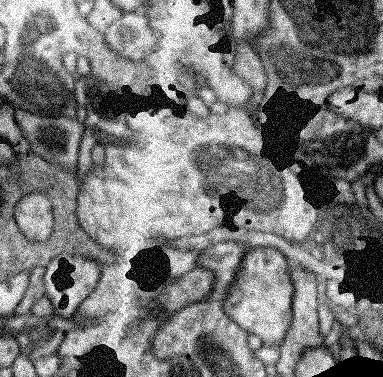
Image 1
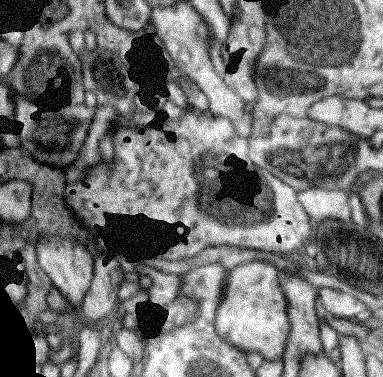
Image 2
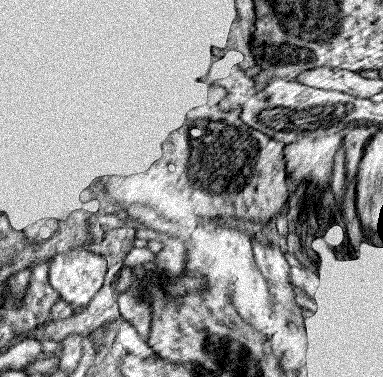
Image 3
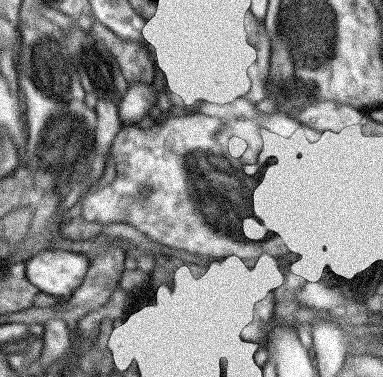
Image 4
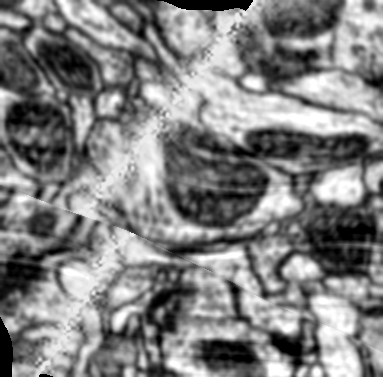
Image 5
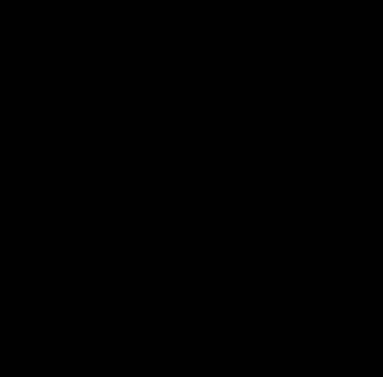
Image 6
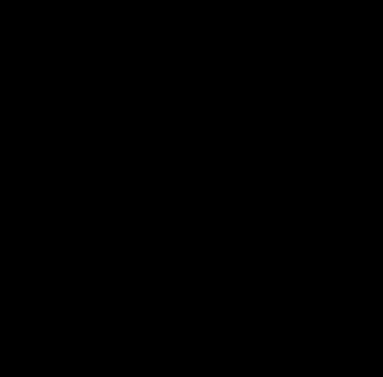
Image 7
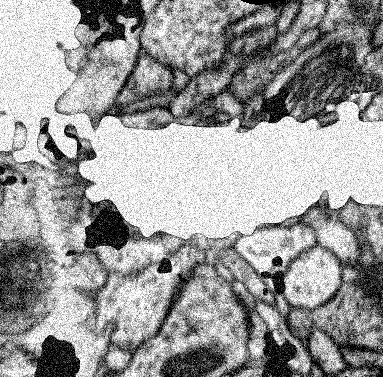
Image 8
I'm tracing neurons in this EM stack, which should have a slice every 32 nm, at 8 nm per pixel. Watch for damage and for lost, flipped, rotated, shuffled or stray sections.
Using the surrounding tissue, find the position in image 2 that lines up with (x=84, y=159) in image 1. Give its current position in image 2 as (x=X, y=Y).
(x=86, y=148)

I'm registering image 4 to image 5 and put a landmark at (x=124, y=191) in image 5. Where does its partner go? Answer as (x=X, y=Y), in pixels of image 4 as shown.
(x=136, y=208)

